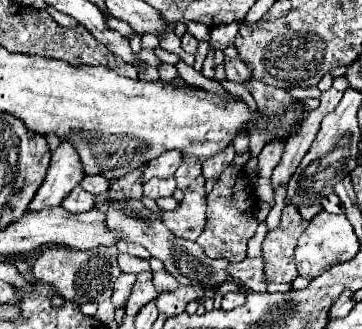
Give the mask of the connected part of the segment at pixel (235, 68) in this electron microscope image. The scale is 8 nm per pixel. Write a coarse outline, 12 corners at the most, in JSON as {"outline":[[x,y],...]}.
{"outline":[[239,57],[225,63],[227,79],[245,83],[253,79]]}

